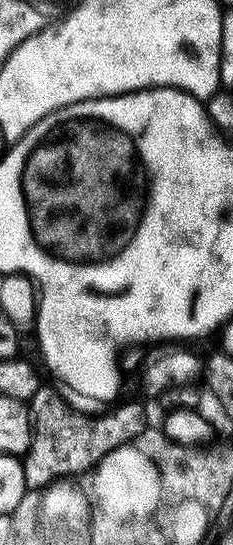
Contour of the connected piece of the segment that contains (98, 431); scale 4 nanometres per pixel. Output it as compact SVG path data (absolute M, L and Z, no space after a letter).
M49 386L41 387L33 395L31 411L33 414L33 441L29 451L23 457L26 489L46 489L54 480L80 477L90 468L94 468L104 456L111 454L111 450L120 448L125 443L131 443L138 438L147 427L145 408L141 404L121 404L114 412L109 412L106 416L84 416L83 413L76 412L55 389L49 388Z

